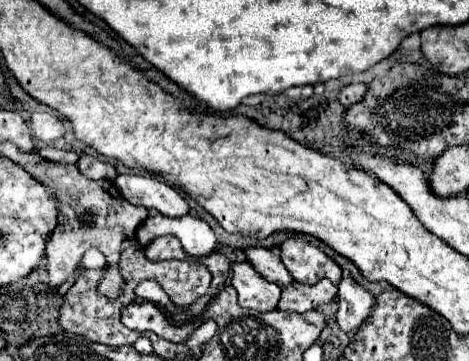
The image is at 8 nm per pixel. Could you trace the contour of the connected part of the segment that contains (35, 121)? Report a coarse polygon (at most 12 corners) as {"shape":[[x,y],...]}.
{"shape":[[55,114],[31,116],[33,136],[55,142],[65,136],[63,120]]}

